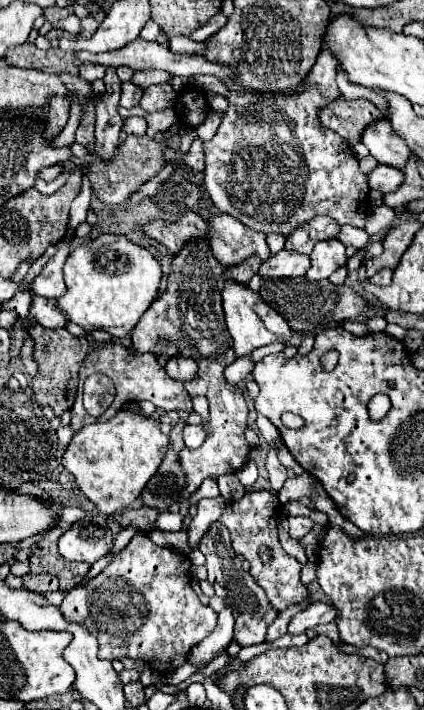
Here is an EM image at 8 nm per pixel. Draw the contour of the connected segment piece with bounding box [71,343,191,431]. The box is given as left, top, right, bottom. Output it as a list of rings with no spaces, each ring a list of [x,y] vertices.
[[[105,343],[101,347],[95,347],[87,357],[85,361],[81,363],[81,371],[79,371],[79,389],[77,389],[77,399],[73,403],[73,419],[71,419],[71,425],[73,425],[73,431],[79,431],[83,425],[89,425],[91,423],[91,415],[83,409],[83,383],[89,375],[93,373],[103,373],[107,377],[113,379],[113,383],[117,385],[117,393],[115,393],[115,401],[113,405],[109,407],[109,411],[105,411],[99,419],[101,421],[107,421],[109,417],[114,416],[119,409],[123,407],[128,401],[140,402],[143,399],[151,401],[155,407],[163,409],[163,411],[191,411],[191,401],[189,401],[189,393],[185,391],[183,383],[177,381],[177,379],[171,379],[167,375],[167,371],[157,363],[155,355],[151,353],[135,353],[131,351],[129,347],[123,347],[123,345],[115,345],[115,343]]]

